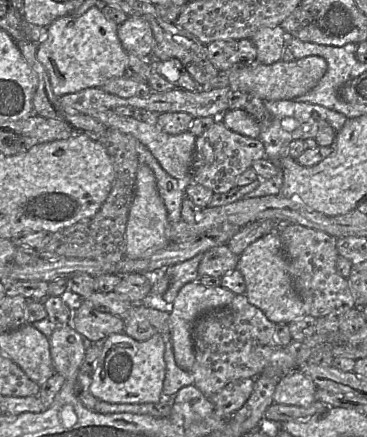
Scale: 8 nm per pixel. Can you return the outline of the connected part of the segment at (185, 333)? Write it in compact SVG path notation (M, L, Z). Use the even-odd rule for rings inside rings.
M199 281L185 284L178 292L171 305L170 313L170 337L176 364L183 370L191 372L195 363L195 351L193 344L193 328L196 320L205 312L222 308L231 303L236 294L222 286L208 287Z

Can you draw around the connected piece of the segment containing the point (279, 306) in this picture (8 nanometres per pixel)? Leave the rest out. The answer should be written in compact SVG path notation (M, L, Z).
M279 231L267 233L250 244L239 256L236 268L244 277L248 301L259 308L271 322L289 324L306 315L304 303L292 284Z

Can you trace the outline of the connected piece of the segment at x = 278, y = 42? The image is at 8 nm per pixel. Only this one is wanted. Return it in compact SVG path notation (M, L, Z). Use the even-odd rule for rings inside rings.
M281 26L262 27L251 38L257 49L257 62L269 65L281 60L286 32Z

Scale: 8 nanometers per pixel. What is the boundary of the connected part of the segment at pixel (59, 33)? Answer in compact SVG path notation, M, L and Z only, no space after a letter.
M97 6L80 16L60 17L47 27L47 37L37 44L36 55L47 71L52 90L57 97L88 88L101 88L111 79L125 76L127 52L118 38L117 30L118 25L108 19Z

